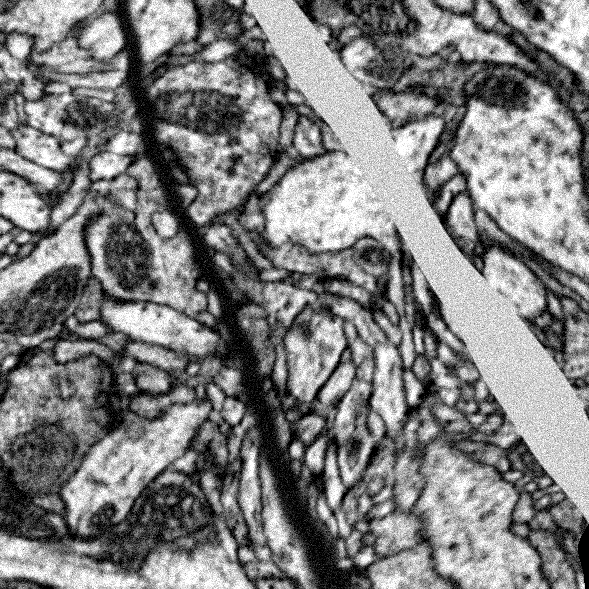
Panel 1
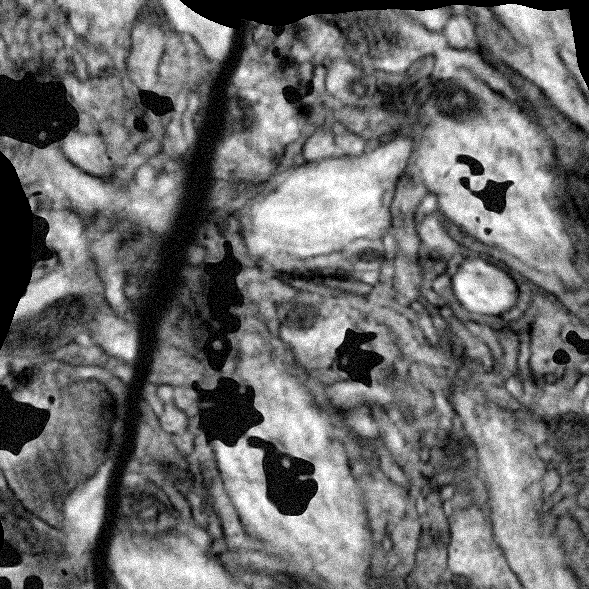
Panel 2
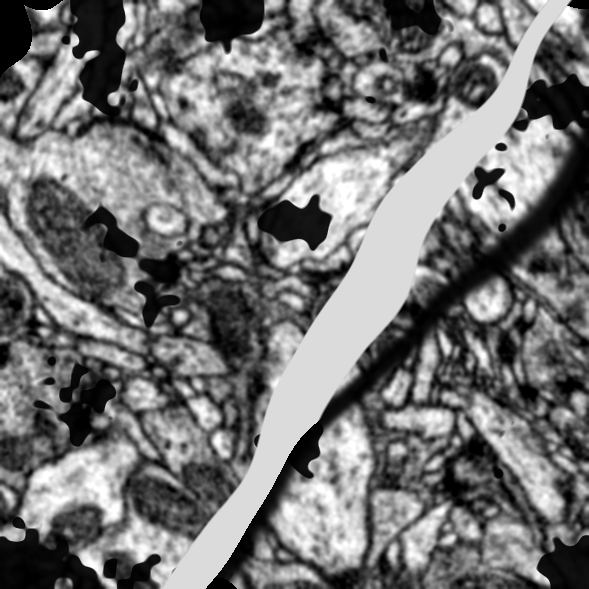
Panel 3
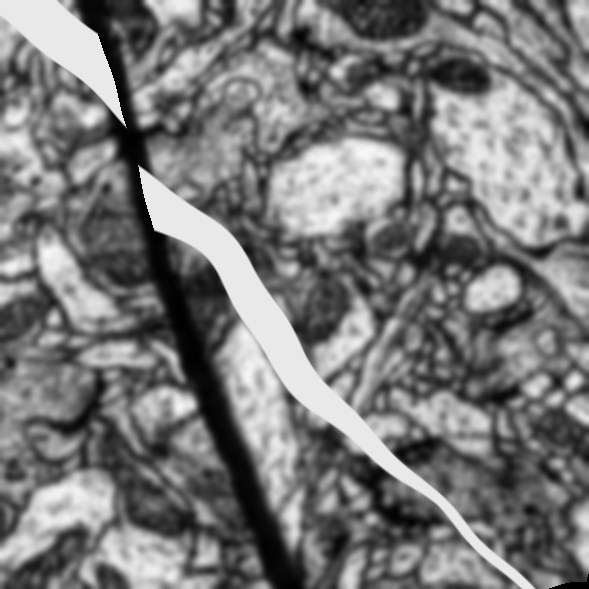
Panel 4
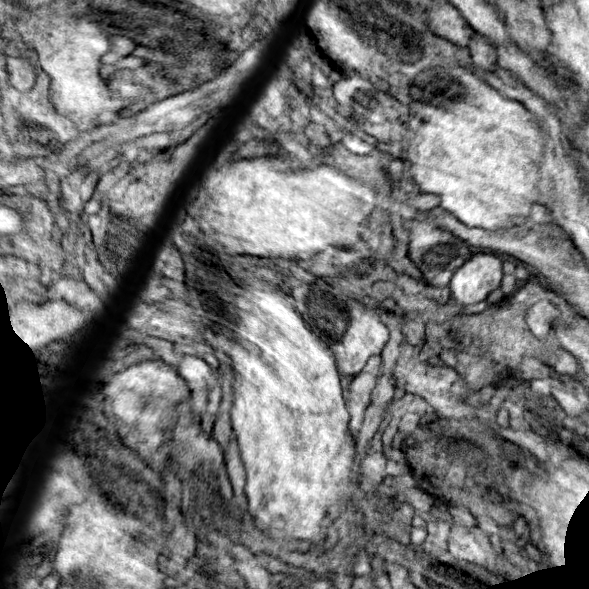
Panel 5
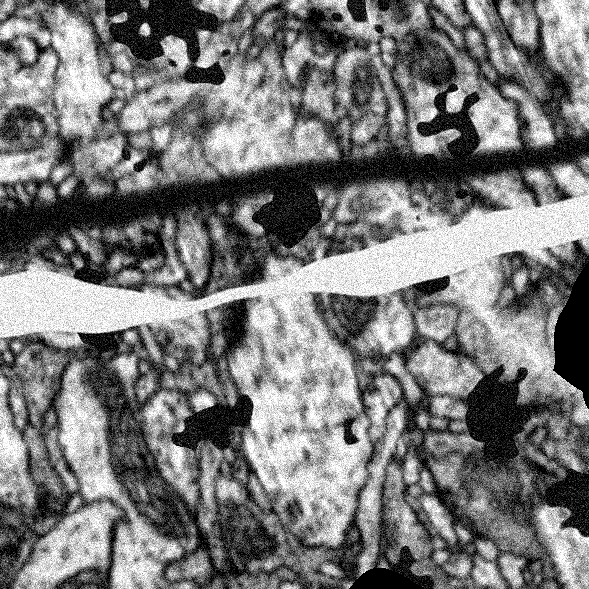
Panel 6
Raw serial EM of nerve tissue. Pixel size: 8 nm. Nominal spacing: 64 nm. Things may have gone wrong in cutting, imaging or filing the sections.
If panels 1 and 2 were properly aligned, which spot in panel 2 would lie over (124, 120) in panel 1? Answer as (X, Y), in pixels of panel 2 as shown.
(168, 136)

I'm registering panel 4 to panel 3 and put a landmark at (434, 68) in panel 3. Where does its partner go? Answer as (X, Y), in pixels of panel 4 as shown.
(414, 59)

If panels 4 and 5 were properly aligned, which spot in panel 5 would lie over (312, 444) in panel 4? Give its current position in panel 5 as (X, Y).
(358, 414)

